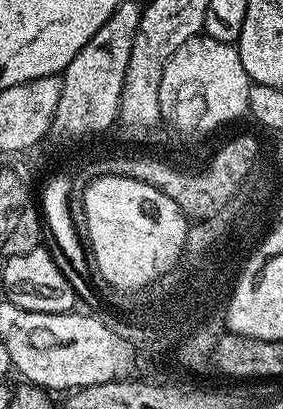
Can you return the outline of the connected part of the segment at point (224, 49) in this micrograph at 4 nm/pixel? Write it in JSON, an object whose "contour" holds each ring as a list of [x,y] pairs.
{"contour":[[[199,35],[188,39],[172,59],[168,59],[168,67],[164,67],[164,79],[160,79],[160,111],[165,124],[175,125],[183,135],[210,135],[213,129],[234,121],[237,117],[246,117],[250,104],[248,91],[252,82],[248,71],[244,71],[244,63],[240,63],[237,48],[229,41],[212,39]]]}

